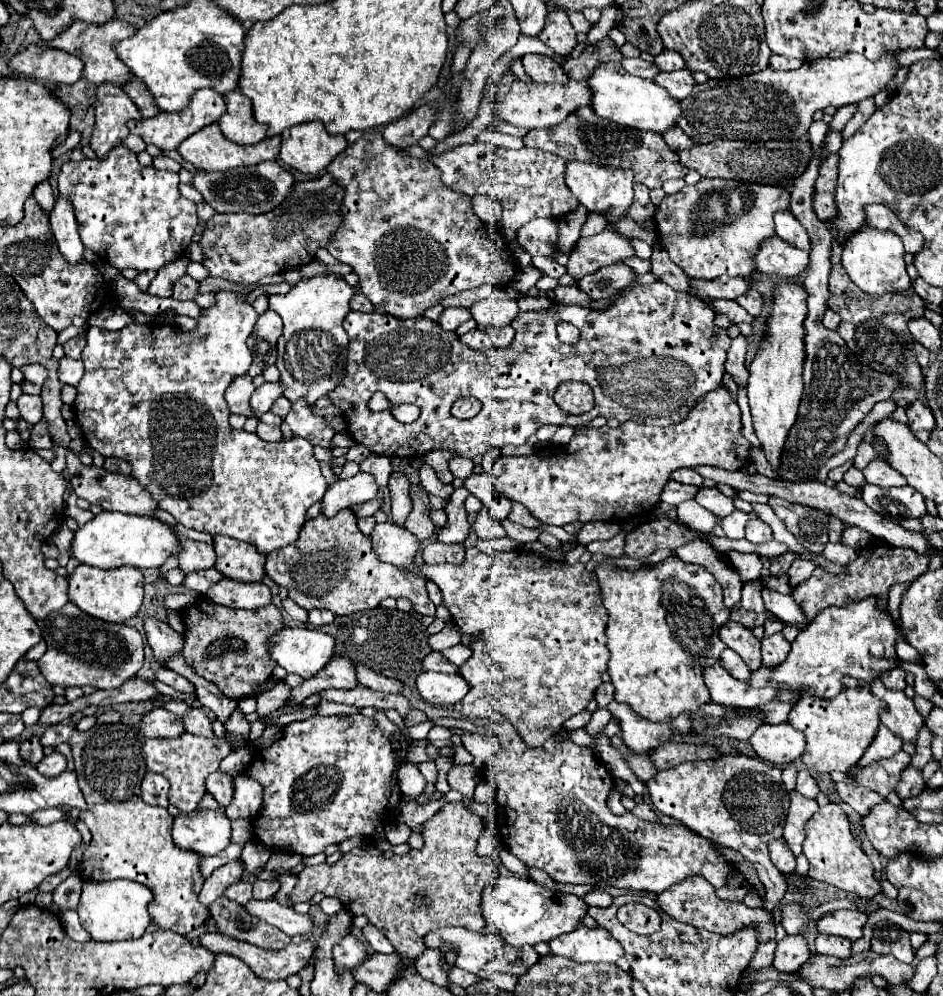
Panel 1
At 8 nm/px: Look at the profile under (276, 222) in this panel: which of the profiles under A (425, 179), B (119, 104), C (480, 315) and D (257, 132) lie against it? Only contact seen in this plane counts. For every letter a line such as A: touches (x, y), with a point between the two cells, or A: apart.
A: touches (341, 206)
B: apart
C: apart
D: apart

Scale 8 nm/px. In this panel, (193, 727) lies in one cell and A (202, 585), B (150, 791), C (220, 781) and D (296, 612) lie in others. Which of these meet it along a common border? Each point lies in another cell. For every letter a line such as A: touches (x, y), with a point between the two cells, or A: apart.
A: apart
B: apart
C: apart
D: apart

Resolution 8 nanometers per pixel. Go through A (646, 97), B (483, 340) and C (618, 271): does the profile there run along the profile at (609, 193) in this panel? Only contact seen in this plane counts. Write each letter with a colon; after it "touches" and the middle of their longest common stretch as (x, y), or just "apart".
A: apart
B: apart
C: apart

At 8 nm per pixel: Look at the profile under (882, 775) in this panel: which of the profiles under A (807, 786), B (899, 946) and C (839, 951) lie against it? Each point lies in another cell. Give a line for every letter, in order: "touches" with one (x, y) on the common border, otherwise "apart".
A: apart
B: apart
C: apart

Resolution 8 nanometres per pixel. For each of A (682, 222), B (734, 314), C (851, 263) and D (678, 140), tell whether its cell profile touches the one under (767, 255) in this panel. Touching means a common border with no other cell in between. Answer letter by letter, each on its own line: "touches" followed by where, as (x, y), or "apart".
A: touches (757, 250)
B: apart
C: apart
D: apart

